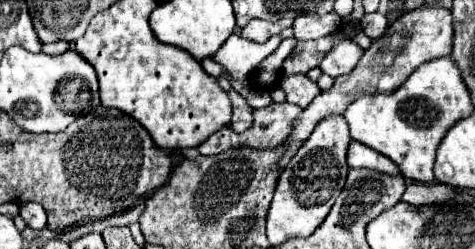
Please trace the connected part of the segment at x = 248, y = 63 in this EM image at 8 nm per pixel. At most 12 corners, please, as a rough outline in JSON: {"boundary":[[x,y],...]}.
{"boundary":[[233,33],[213,59],[233,79],[253,73],[281,35],[253,43]]}

